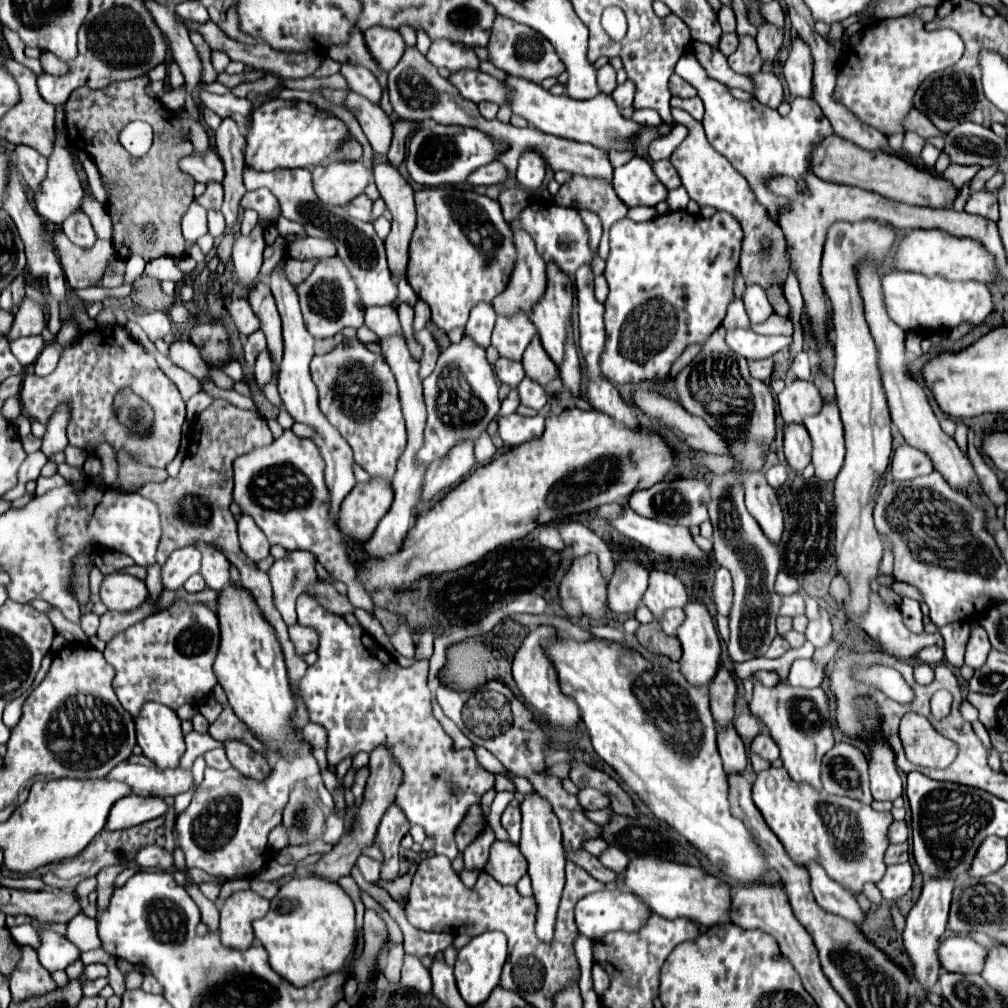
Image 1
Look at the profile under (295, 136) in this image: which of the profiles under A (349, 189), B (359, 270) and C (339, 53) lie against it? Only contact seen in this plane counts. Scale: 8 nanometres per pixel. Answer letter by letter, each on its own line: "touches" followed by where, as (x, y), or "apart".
A: touches (323, 161)
B: touches (276, 168)
C: apart

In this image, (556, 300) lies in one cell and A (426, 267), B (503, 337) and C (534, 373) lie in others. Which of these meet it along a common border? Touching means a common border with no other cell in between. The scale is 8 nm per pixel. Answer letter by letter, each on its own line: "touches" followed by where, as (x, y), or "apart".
A: apart
B: touches (532, 323)
C: touches (546, 351)

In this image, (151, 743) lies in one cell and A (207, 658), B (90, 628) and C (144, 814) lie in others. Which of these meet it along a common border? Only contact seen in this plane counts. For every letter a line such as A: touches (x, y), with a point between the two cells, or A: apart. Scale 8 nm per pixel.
A: touches (158, 703)
B: apart
C: apart

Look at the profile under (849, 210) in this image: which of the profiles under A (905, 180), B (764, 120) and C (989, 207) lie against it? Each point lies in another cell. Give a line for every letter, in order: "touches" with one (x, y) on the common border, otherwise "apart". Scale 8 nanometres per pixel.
A: touches (877, 193)
B: touches (784, 175)
C: touches (980, 215)

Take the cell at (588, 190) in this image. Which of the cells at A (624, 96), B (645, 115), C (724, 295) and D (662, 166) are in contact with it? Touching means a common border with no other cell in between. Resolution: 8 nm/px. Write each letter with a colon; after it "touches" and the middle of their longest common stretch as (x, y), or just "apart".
A: apart
B: apart
C: touches (608, 235)
D: apart

